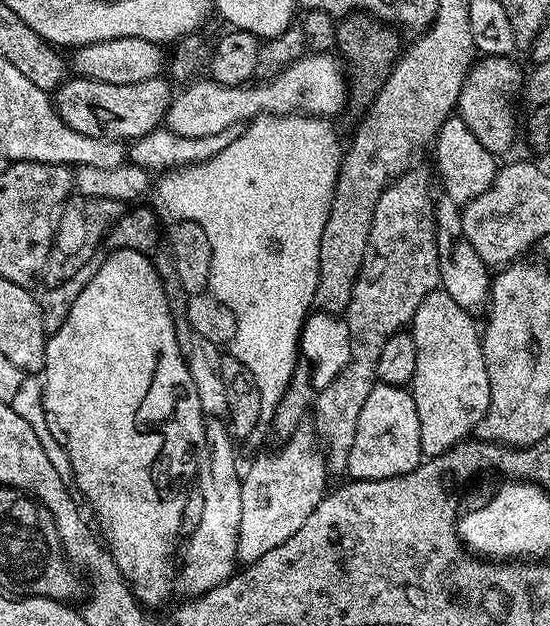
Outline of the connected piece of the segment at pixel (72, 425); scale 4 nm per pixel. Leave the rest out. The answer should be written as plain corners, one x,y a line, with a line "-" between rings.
112,250
102,259
100,267
97,271
97,276
93,277
93,280
89,282
81,294
77,296
77,300
72,301
72,307
69,308
68,315
65,316
64,324
61,328
57,329
57,332
50,335
47,340
47,347
45,348
45,360
43,361
43,368
41,371
41,381
43,383
43,412
47,416
47,427
49,432
57,440
60,451
65,455
67,453
67,462
71,465
71,474
75,477
74,489
80,490
83,493
82,501
88,502
91,505
91,510
95,513
95,518
99,521
99,526
103,529
102,537
105,539
105,545
111,552
111,559
117,564
117,568
121,572
121,576
127,581
128,586
131,588
132,594
139,599
140,603
144,607
150,608
150,606
159,606
167,597
171,594
171,585
176,585
177,582
177,550
175,554
175,545
180,545
181,535
179,529
181,528
181,516
182,508
185,507
187,495
185,491
188,489
187,481
194,479
197,474
197,459
200,457
201,451
207,444
207,422
205,421
205,415
201,408
201,400
197,400
197,388
193,388
193,376
189,376
189,368
185,361
184,347
179,347
179,338
175,335
175,318
171,315
171,306
167,303
167,290
163,287
163,282
159,279
159,274
155,271
155,266
150,262
151,258
146,253
135,250

